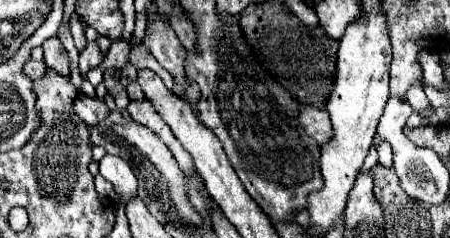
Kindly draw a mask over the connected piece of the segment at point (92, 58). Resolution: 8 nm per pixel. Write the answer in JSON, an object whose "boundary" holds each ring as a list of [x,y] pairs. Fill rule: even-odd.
{"boundary":[[[90,41],[86,45],[86,49],[80,51],[80,73],[86,73],[92,67],[98,67],[102,63],[102,59],[104,59],[104,55],[102,55],[98,43]]]}

